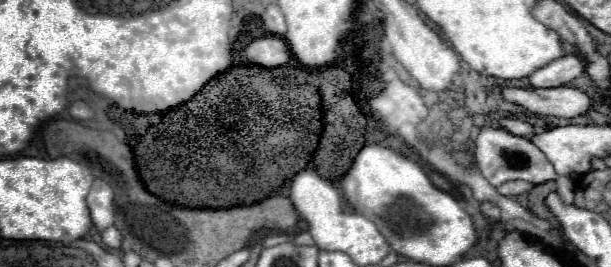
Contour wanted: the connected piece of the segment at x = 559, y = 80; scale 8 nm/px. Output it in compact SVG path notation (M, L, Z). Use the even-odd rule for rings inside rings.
M568 54L536 70L528 80L532 88L558 88L558 86L572 82L582 72L584 72L582 60L576 54Z

